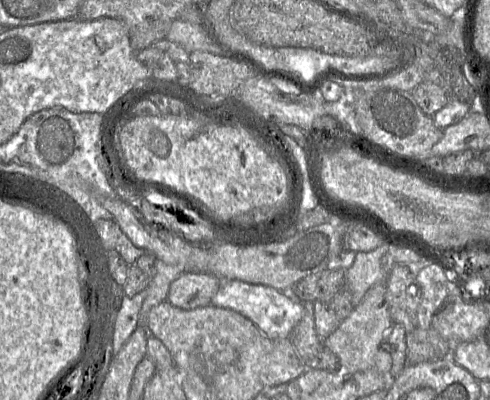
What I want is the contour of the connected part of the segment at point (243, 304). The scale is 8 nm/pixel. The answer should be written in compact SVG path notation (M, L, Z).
M221 279L221 285L210 305L231 309L241 314L272 338L289 338L304 312L303 302L298 301L296 297L292 288L280 291L267 285L251 284L236 279Z

